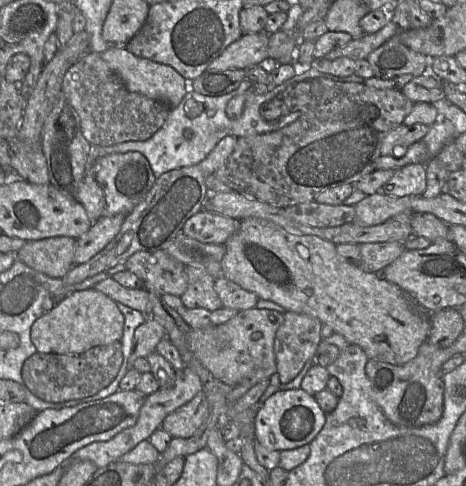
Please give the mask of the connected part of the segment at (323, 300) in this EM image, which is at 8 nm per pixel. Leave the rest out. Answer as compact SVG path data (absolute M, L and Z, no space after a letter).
M247 218L241 221L238 231L224 243L222 276L255 293L259 299L279 304L286 311L319 319L323 325L330 326L334 333L361 347L369 359L392 365L409 362L416 357L420 346L428 339L430 315L427 314L431 313L421 311L397 285L342 259L336 246L317 236L290 234L271 222Z

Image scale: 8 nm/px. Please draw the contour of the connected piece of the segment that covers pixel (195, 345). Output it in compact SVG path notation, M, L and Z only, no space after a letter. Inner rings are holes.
M252 308L239 311L229 321L217 326L191 328L189 348L213 375L229 386L255 385L277 372L274 340L284 314Z

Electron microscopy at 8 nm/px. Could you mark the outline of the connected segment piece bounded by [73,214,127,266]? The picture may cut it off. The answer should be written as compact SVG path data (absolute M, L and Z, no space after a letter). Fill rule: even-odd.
M103 215L94 222L91 228L76 240L73 266L89 261L102 251L118 234L126 216Z

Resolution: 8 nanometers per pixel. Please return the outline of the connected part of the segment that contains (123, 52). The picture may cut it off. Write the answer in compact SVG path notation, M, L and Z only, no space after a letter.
M112 46L101 53L101 56L109 68L120 78L125 87L131 92L139 93L148 98L161 101L170 108L178 106L187 93L186 79L184 79L175 69L168 65L135 56L129 52L125 46Z

